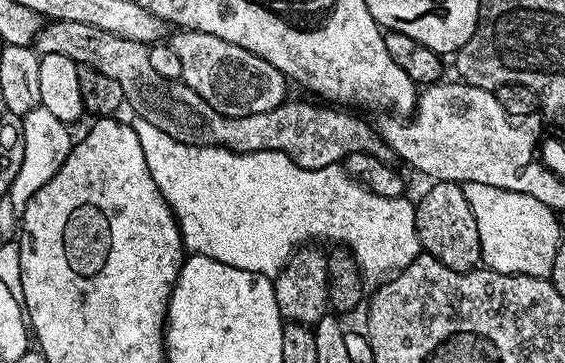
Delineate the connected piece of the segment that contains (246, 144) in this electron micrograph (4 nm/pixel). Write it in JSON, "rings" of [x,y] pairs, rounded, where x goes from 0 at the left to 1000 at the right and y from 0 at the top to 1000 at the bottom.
{"rings":[[[127,55],[83,58],[57,127],[69,152],[120,154],[120,165],[140,182],[161,182],[184,198],[184,209],[198,209],[198,220],[212,231],[218,273],[239,303],[235,311],[262,331],[262,342],[276,342],[283,364],[297,364],[297,375],[313,391],[329,391],[336,402],[398,402],[402,413],[416,419],[494,413],[531,463],[547,468],[604,449],[619,424],[657,424],[676,446],[690,446],[694,435],[688,397],[664,350],[660,358],[627,314],[611,314],[605,306],[611,300],[586,298],[561,278],[508,275],[474,309],[434,314],[423,325],[396,320],[377,303],[347,253],[340,253],[327,226],[285,215],[269,187],[265,127],[260,118],[214,105],[163,66],[142,66]]]}

